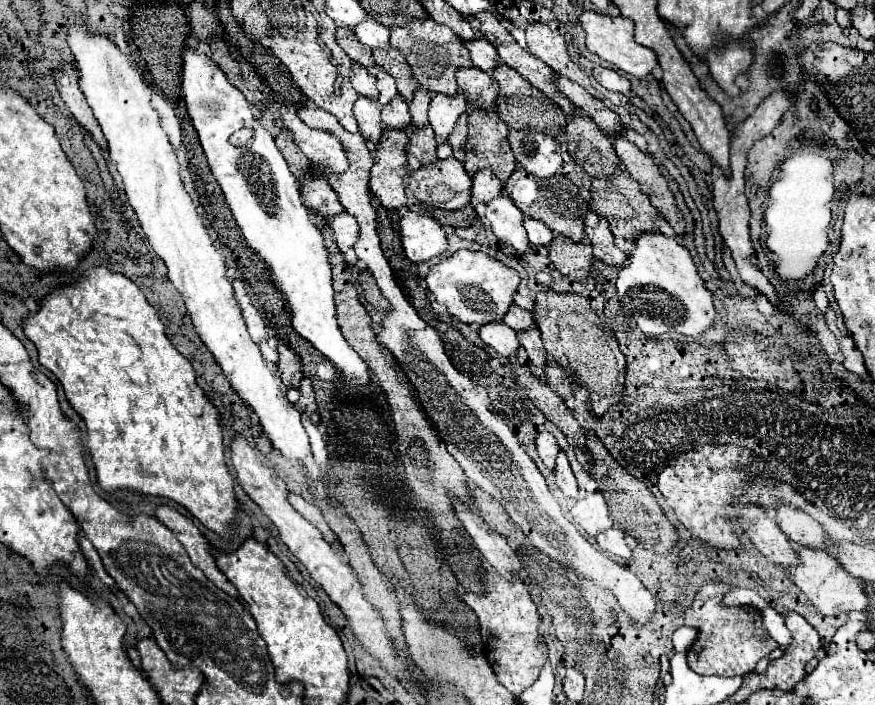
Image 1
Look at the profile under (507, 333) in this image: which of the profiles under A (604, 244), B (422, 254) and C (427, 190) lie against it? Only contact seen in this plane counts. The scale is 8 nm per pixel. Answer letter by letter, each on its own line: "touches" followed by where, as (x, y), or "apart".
A: apart
B: apart
C: apart

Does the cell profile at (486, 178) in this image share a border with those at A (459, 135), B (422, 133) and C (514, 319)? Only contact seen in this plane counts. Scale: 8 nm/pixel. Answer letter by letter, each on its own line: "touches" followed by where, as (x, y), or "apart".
A: apart
B: apart
C: apart

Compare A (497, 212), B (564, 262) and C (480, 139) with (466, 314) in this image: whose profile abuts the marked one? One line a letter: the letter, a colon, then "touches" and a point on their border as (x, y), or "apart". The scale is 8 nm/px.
A: apart
B: apart
C: apart

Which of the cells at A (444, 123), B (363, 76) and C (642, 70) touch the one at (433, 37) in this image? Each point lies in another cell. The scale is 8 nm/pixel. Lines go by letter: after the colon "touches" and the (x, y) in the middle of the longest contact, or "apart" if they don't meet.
A: touches (447, 93)
B: apart
C: apart

